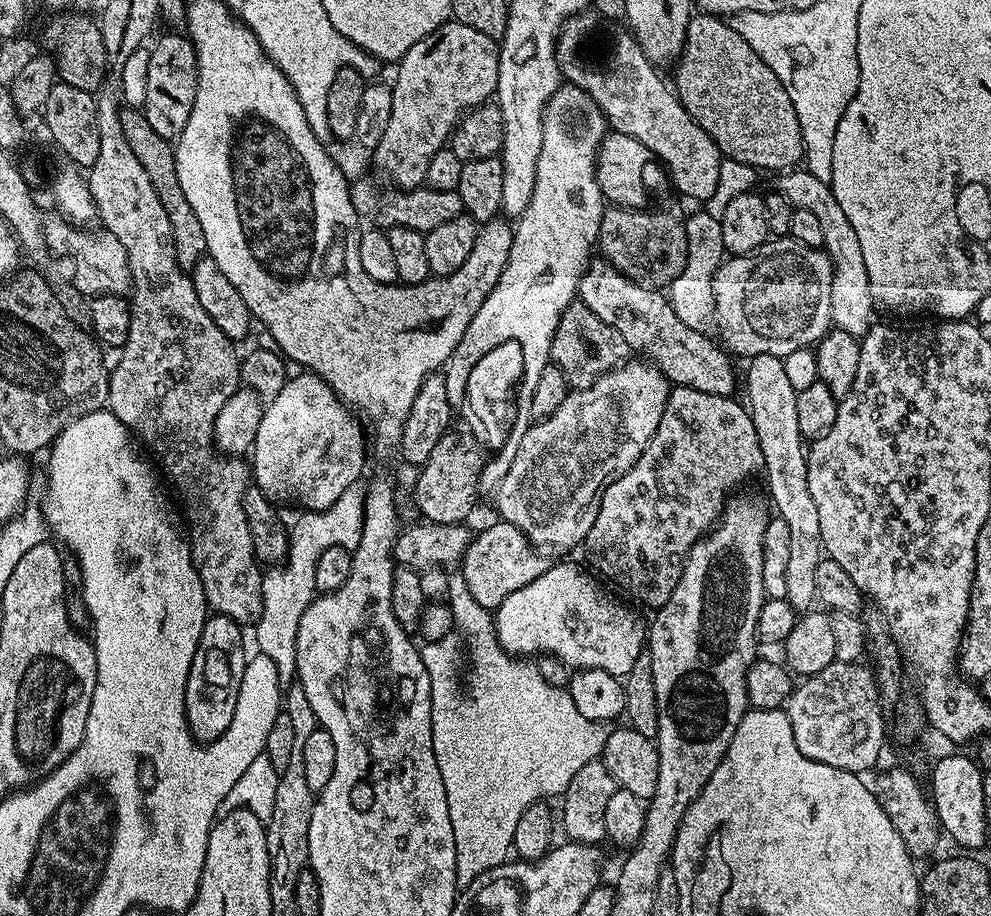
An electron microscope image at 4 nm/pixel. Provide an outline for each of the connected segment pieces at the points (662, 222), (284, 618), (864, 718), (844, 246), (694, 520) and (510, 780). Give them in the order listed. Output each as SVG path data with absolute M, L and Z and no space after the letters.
M607 205L599 226L598 250L601 257L636 283L656 288L671 285L688 261L687 227L682 226L676 209L650 210Z
M356 481L342 492L341 497L321 512L301 511L300 517L290 524L288 554L279 566L272 566L264 572L262 582L262 610L254 622L256 644L259 655L266 656L278 669L278 678L288 682L296 675L296 639L298 622L317 595L315 571L318 558L330 547L344 547L354 550L362 538L364 529L365 498L367 485Z
M836 659L830 666L826 666L826 670L818 670L818 674L801 679L786 701L792 747L802 750L802 754L814 762L857 774L863 773L864 764L874 763L880 752L880 716L882 717L880 689L876 686L875 675L871 667L860 667L859 663L847 664Z
M792 170L778 184L779 191L790 198L793 208L805 208L818 214L818 223L822 225L823 251L832 260L832 285L830 286L830 310L832 323L837 328L846 330L846 334L862 338L874 323L872 308L874 301L870 294L870 278L866 274L866 262L862 258L862 246L854 226L850 226L838 198L834 198L831 183L822 178L814 178L807 170Z
M673 387L668 393L666 410L662 410L662 422L658 422L658 430L654 430L654 438L650 438L646 450L642 450L642 454L638 458L638 462L634 462L634 466L630 470L626 470L626 474L622 474L617 480L613 480L604 489L600 505L598 506L598 518L594 518L594 526L590 526L590 534L582 545L583 551L588 551L589 562L587 561L587 563L605 581L607 581L606 579L613 580L622 591L629 592L634 599L641 600L646 607L652 608L651 610L659 610L668 601L670 594L674 594L674 590L682 578L682 570L690 550L697 542L704 539L709 529L720 519L720 513L723 512L726 503L724 492L729 491L728 493L731 493L733 491L731 488L735 484L742 483L747 476L754 475L756 471L759 473L763 467L763 454L759 448L758 434L755 433L754 422L749 409L743 403L740 405L736 398L732 396L715 396L714 394L706 394L702 390L694 390L693 388Z
M458 570L449 571L448 576L448 596L452 611L452 619L455 627L464 635L464 644L468 647L468 660L472 663L472 669L468 672L468 692L460 692L460 684L456 681L456 640L455 635L449 634L444 639L425 643L420 648L420 657L424 659L426 670L430 674L432 683L432 722L430 732L432 731L432 748L430 744L430 755L438 762L438 770L442 774L442 786L446 786L446 802L450 806L450 822L454 826L454 842L456 843L456 882L457 885L466 886L474 882L478 874L486 870L496 868L509 859L512 852L512 843L514 842L514 830L518 827L518 818L522 818L522 810L526 806L537 803L541 799L543 792L556 792L563 794L570 786L570 778L586 766L586 762L597 759L604 751L604 744L608 740L609 729L599 720L586 718L582 714L580 705L574 702L571 692L552 686L539 674L535 663L529 662L524 658L517 658L509 653L508 649L503 648L496 637L496 621L493 613L489 609L478 606L474 598L470 598L470 590L466 590L466 582Z

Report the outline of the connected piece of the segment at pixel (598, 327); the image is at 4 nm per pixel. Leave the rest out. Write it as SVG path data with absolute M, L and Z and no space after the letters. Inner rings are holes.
M573 302L564 311L558 322L558 328L554 330L550 360L551 363L560 367L564 379L568 381L569 385L592 384L602 374L625 363L629 356L630 349L622 338L622 334L618 334L618 330L614 330L614 326L606 326L606 322L602 322L602 318L598 318L598 314L594 314L594 310L590 310L582 303Z

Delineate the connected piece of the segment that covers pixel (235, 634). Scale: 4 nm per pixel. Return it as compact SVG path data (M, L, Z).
M215 614L209 615L202 626L200 641L194 650L194 662L184 687L184 718L197 741L216 740L234 718L244 667L249 661L249 657L244 656L244 636L240 632L243 632L241 625L235 620Z

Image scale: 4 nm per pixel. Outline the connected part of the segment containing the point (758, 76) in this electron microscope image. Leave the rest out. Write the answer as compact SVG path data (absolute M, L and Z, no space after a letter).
M696 14L693 15L691 22L689 22L688 29L684 35L684 48L680 51L679 57L674 64L674 69L676 68L674 91L677 98L680 99L686 111L692 115L694 122L698 122L698 124L714 138L714 142L720 147L721 153L723 153L725 157L733 156L738 163L749 164L752 168L795 169L804 159L804 139L802 138L800 123L794 114L794 102L790 102L790 94L786 90L786 86L772 73L770 66L766 66L766 62L762 62L762 58L758 58L758 54L754 54L754 50L750 50L746 38L742 38L742 34L735 32L731 23L724 21L723 24L720 20L723 19L716 14Z

